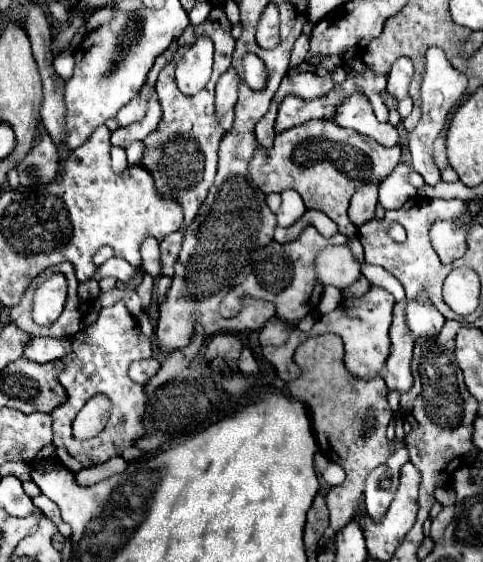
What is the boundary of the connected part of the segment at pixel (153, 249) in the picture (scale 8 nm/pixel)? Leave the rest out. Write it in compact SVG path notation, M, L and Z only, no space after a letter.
M146 238L142 244L142 268L154 278L160 274L160 248L156 238Z

